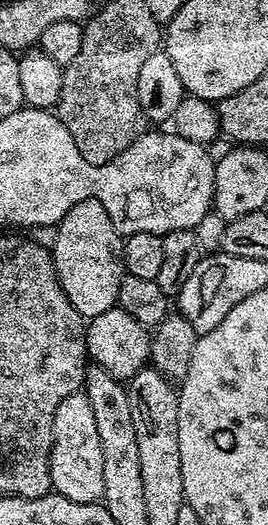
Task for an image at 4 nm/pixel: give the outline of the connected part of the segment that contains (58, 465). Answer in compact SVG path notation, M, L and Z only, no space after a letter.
M83 392L71 393L58 403L58 411L54 411L54 427L52 428L52 450L48 453L46 464L48 464L48 477L52 480L51 488L60 496L70 499L74 503L86 503L87 505L99 502L104 496L104 484L102 483L102 439L98 439L98 423L94 421L94 407L90 405L90 399Z

